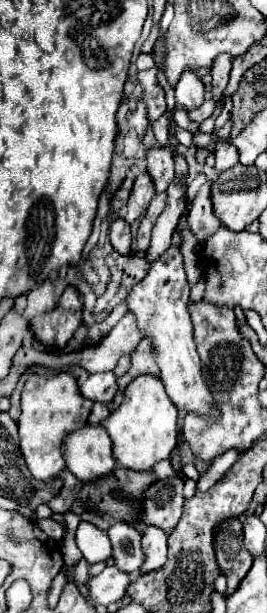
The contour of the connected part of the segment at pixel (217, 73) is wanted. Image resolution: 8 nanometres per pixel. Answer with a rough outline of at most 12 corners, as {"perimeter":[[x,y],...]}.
{"perimeter":[[218,55],[212,65],[212,99],[220,103],[228,85],[232,57]]}

